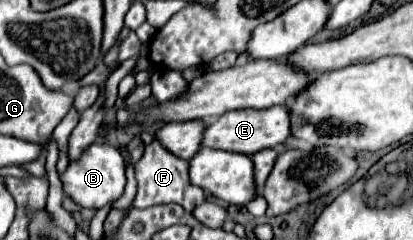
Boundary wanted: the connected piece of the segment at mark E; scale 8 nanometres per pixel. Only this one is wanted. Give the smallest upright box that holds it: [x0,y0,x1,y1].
[201,106,289,156]

